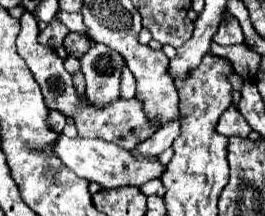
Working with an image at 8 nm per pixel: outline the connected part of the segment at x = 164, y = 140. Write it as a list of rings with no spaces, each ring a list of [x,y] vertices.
[[[179,120],[167,122],[151,138],[147,138],[143,144],[139,144],[133,152],[135,152],[135,156],[157,158],[161,152],[165,152],[167,148],[171,148],[171,144],[173,144],[173,140],[177,136],[179,136]]]

